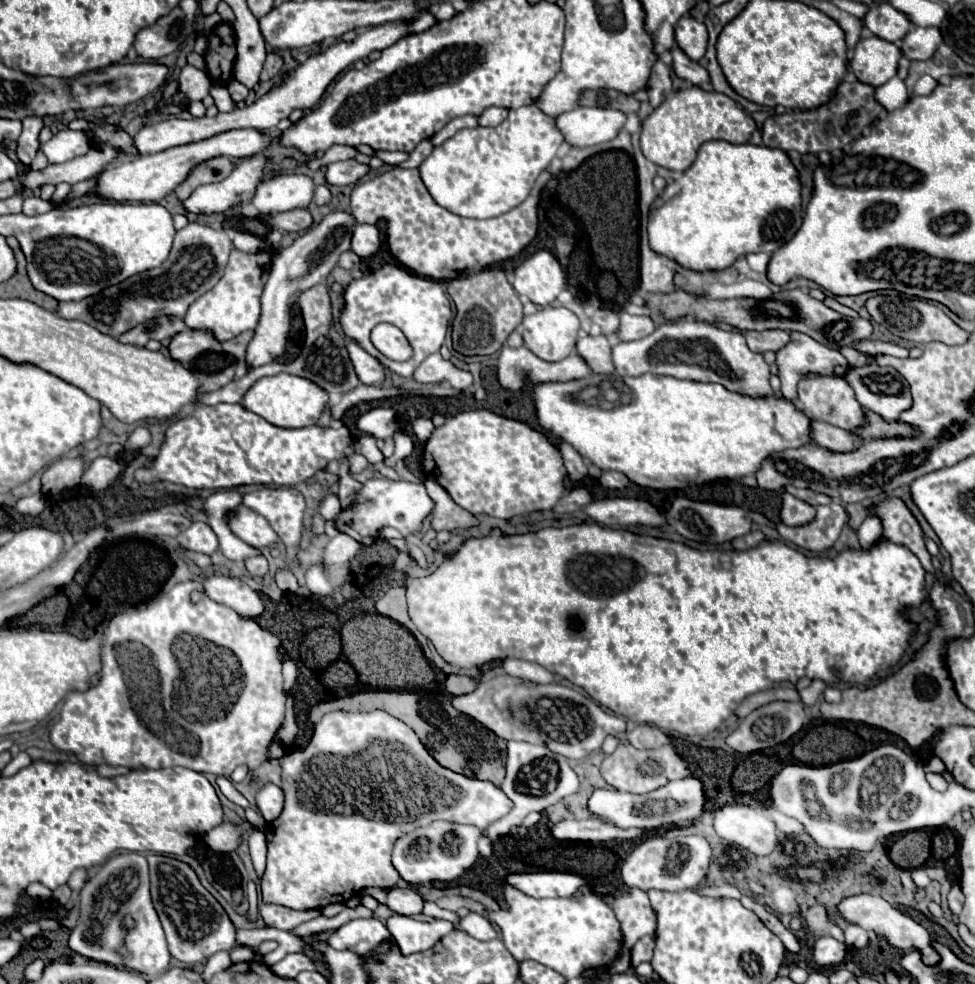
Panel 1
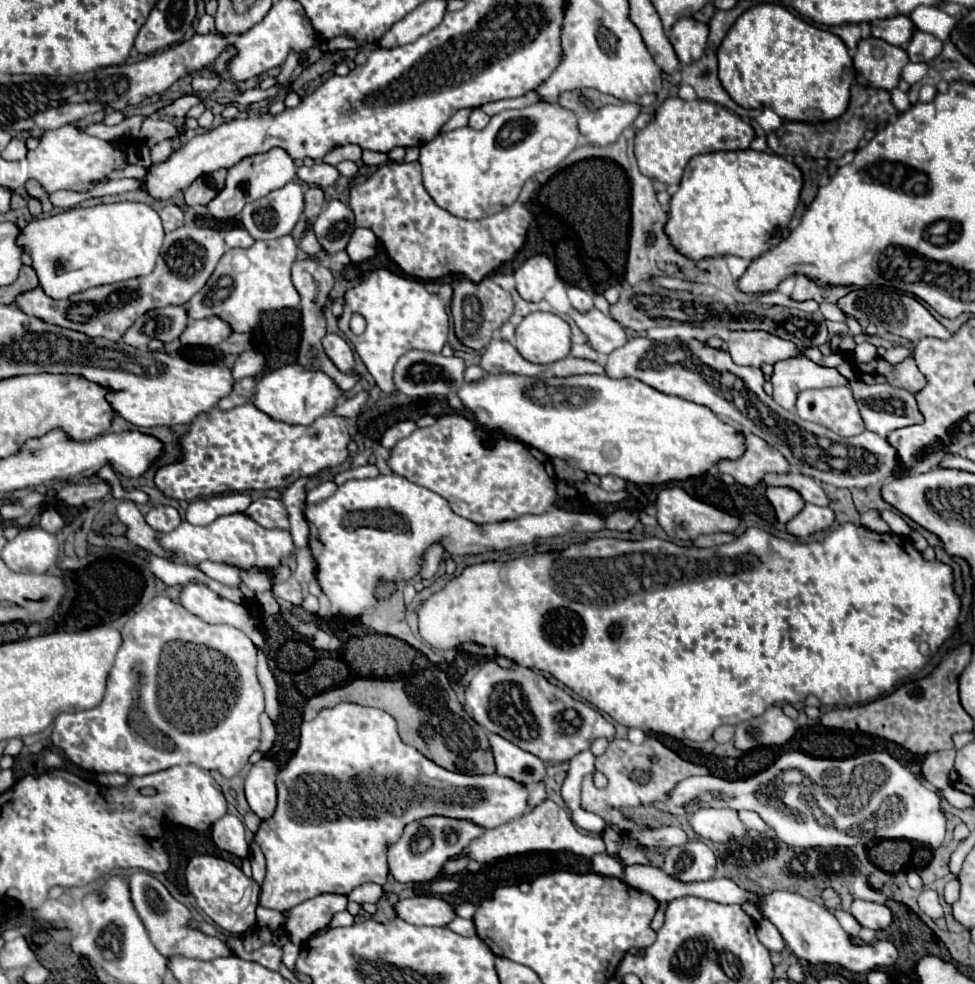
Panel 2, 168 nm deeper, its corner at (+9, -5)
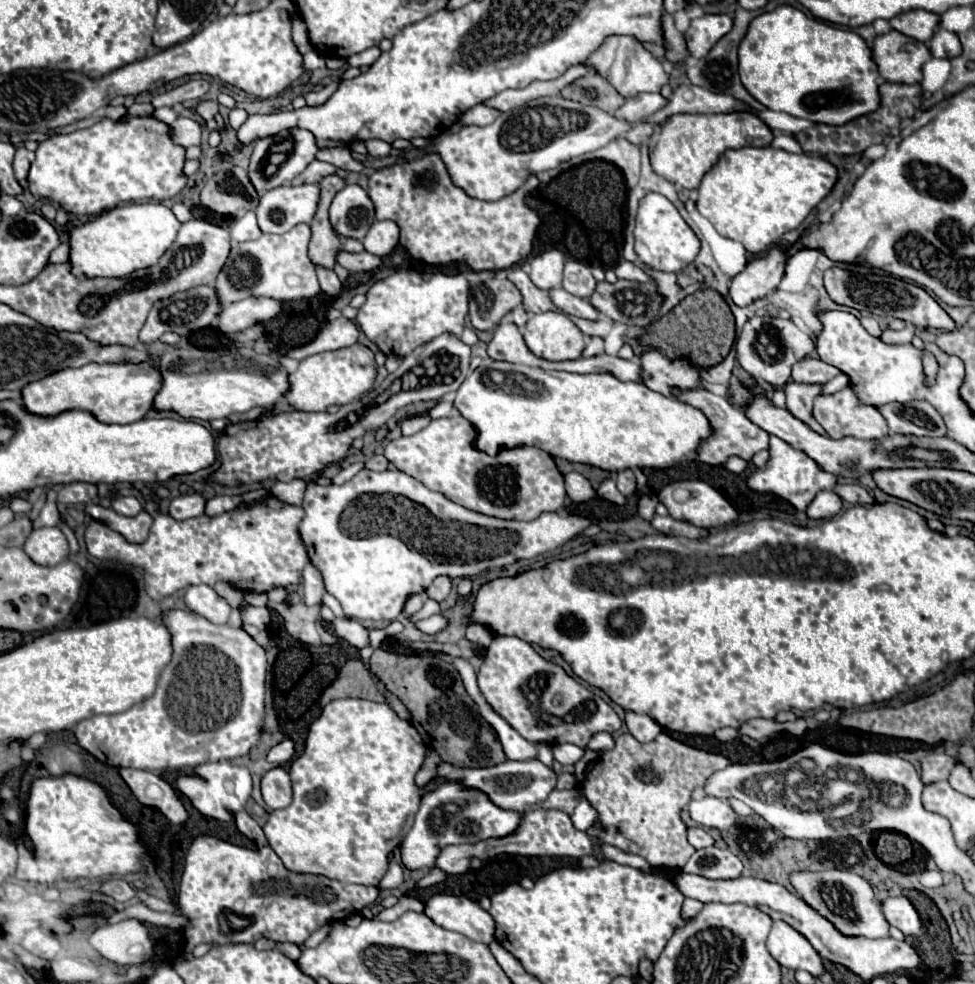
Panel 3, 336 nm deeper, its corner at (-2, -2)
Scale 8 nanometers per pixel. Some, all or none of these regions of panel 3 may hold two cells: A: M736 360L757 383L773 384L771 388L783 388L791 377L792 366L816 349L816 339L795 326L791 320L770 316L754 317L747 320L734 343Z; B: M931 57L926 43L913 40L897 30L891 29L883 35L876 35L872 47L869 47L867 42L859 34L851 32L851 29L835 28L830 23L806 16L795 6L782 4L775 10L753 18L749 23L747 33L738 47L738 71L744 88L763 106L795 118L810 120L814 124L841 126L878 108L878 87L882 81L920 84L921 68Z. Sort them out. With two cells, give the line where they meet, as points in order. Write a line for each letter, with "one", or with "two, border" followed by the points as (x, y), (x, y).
A: one
B: two, border (872, 47), (871, 56), (882, 80)

